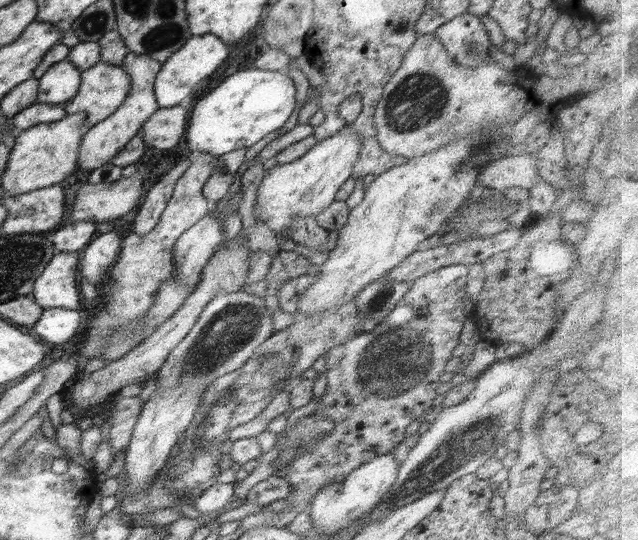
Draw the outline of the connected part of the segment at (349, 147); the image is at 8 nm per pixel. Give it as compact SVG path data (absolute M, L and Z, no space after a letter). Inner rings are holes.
M343 123L336 134L319 140L302 158L266 170L253 206L256 220L275 230L278 238L288 241L287 226L292 217L316 216L337 199L340 187L352 177L361 146L361 138L352 124Z

